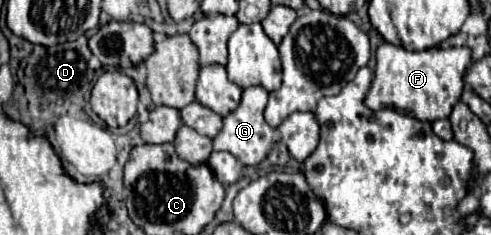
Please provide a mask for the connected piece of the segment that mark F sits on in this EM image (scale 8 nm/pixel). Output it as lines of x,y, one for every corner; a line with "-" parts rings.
383,42
377,48
377,64
375,64
375,72
373,72
373,82
371,82
371,90
365,98
365,104
371,110
381,110
381,108
397,108
397,110
409,110
411,116
415,116
417,120
439,120
439,118
449,118
453,104
459,100
461,90
463,90
463,74
471,62
471,52
469,48
429,48
423,52
407,52
401,46
393,46
389,42

